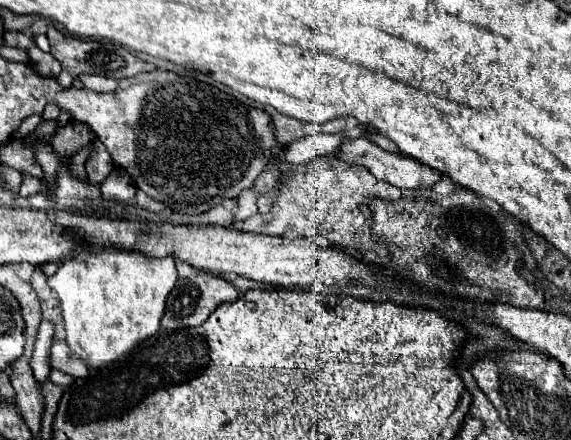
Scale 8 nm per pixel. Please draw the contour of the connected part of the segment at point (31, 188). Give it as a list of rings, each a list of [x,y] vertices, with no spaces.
[[[22,173],[24,176],[24,181],[20,186],[19,195],[23,198],[28,198],[32,195],[38,194],[41,192],[41,181],[37,178],[34,178],[30,175]]]

